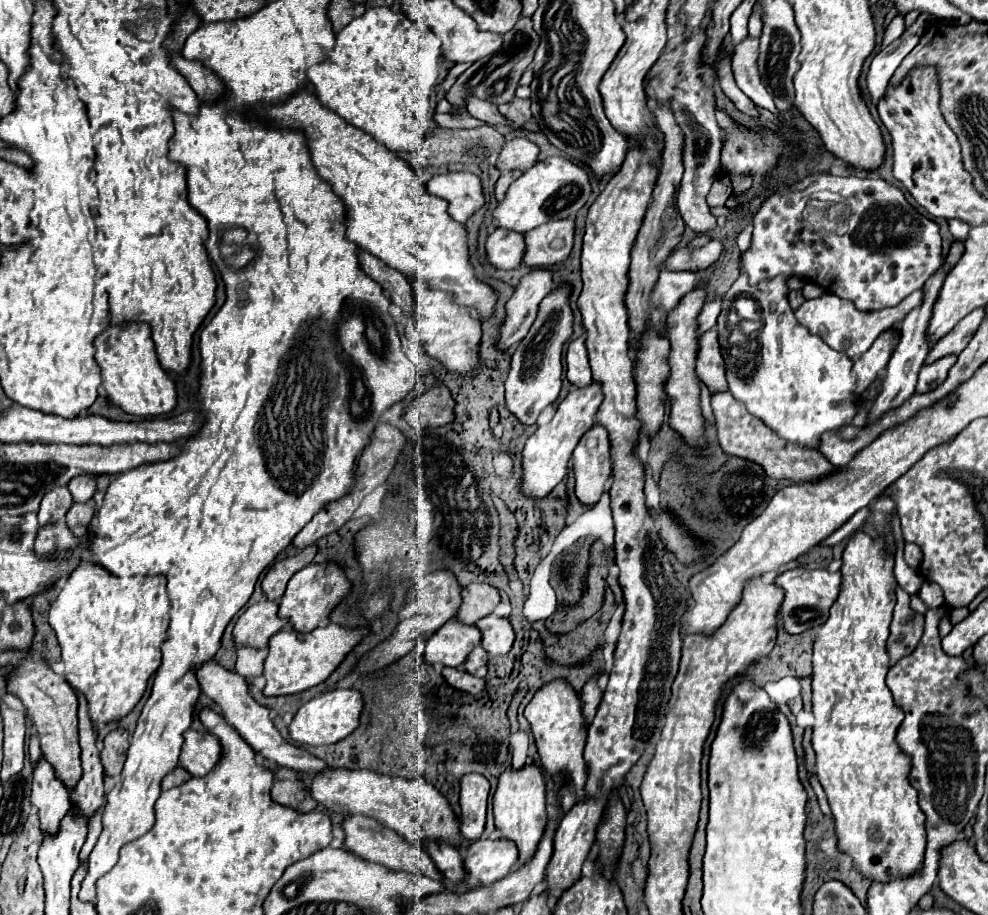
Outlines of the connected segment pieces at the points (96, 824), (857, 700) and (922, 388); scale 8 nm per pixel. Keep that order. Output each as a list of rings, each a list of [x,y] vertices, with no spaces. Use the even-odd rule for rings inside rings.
[[[96,812],[96,816],[90,820],[90,824],[88,824],[88,838],[86,838],[86,842],[84,842],[84,846],[82,846],[82,850],[80,850],[80,862],[84,864],[84,862],[88,862],[88,856],[90,856],[90,852],[92,852],[92,848],[94,848],[94,844],[96,844],[96,840],[98,840],[98,836],[100,836],[100,812]]]
[[[856,532],[842,556],[840,596],[830,608],[828,622],[814,640],[812,656],[812,748],[816,752],[816,774],[836,820],[838,848],[852,856],[864,876],[880,882],[900,874],[916,874],[922,868],[926,848],[926,816],[918,806],[918,792],[908,780],[912,760],[896,744],[896,732],[904,720],[904,712],[894,704],[886,688],[886,672],[890,668],[886,640],[892,604],[896,600],[896,578],[892,570],[894,558],[884,552],[882,540],[872,540],[864,532]]]
[[[944,356],[932,364],[926,364],[926,368],[920,370],[920,376],[918,376],[918,384],[916,384],[916,394],[924,394],[924,392],[930,392],[934,390],[936,386],[940,386],[946,376],[948,376],[948,370],[952,368],[952,364],[956,362],[956,356]]]

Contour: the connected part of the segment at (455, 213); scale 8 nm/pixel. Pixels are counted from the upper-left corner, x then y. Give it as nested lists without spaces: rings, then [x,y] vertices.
[[[470,172],[434,174],[426,182],[426,190],[432,196],[444,198],[448,202],[450,218],[460,224],[464,224],[484,204],[482,182]]]

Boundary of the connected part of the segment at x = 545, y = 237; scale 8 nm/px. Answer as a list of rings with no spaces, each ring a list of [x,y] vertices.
[[[556,220],[534,228],[524,234],[524,258],[522,264],[528,268],[552,266],[568,258],[574,240],[574,220]]]

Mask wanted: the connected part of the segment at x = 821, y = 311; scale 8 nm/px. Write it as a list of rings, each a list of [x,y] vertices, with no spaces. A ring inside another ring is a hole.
[[[916,290],[912,292],[902,304],[894,306],[894,308],[882,308],[882,310],[872,310],[872,312],[860,312],[854,308],[854,304],[850,300],[842,300],[838,298],[836,294],[832,292],[824,292],[820,298],[814,298],[814,300],[806,300],[798,310],[796,310],[796,318],[802,326],[806,326],[810,330],[810,334],[816,334],[816,336],[822,336],[822,340],[846,354],[850,360],[856,360],[860,358],[870,346],[872,342],[884,332],[888,330],[892,324],[904,320],[904,316],[922,302],[922,292]]]

